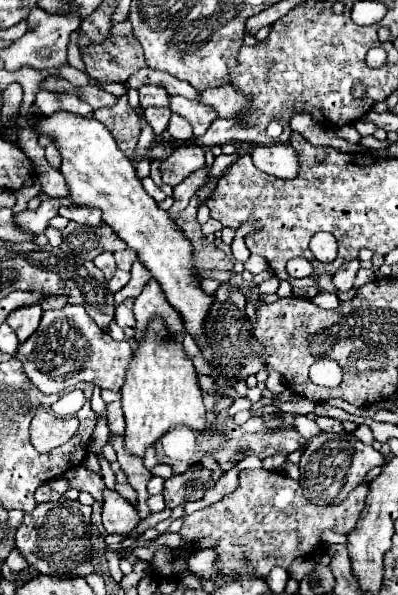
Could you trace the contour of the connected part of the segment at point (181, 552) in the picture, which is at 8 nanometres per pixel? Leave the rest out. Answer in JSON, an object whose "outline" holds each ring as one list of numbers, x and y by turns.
{"outline":[[260,468,260,470,242,470,240,472,240,486,232,494,226,494,220,502,216,502,216,504,212,504,212,506,204,508,204,510,192,512,192,514,188,514,184,518,182,530,180,530,182,544,178,548,170,548,166,544,150,542,148,548,154,550,154,558,150,560,150,566,152,566,154,574,156,574,156,568,158,568,158,574,162,578,182,578,186,574,192,574,190,568,188,568,188,560,196,552,192,548,198,548,196,540,212,538,212,540,216,540,216,546,214,546,216,554,226,556,224,562,236,562,236,572,252,572,252,576,264,578,264,576,268,576,268,572,274,566,280,566,280,568,288,570,288,566,298,556,312,556,322,548,320,536,322,536,324,530,334,530,334,532,344,534,344,536,350,534,356,528,356,520,360,518,360,514,364,510,364,498,368,494,368,490,370,490,370,484,362,482,348,494,348,498,342,504,316,506,316,504,312,504,312,502,308,502,304,498,300,484,296,480,292,480,290,476,286,476,286,474,268,472,264,468]]}

